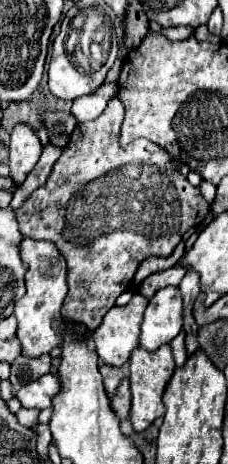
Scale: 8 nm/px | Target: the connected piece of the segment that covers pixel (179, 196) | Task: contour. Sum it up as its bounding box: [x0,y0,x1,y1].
[17,97,209,329]

